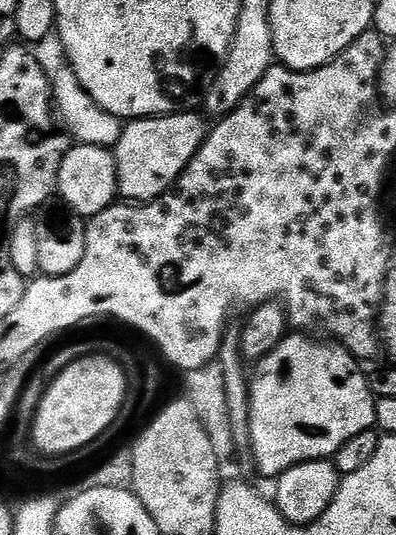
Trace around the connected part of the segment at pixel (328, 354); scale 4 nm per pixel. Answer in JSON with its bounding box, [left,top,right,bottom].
[250,334,377,478]

